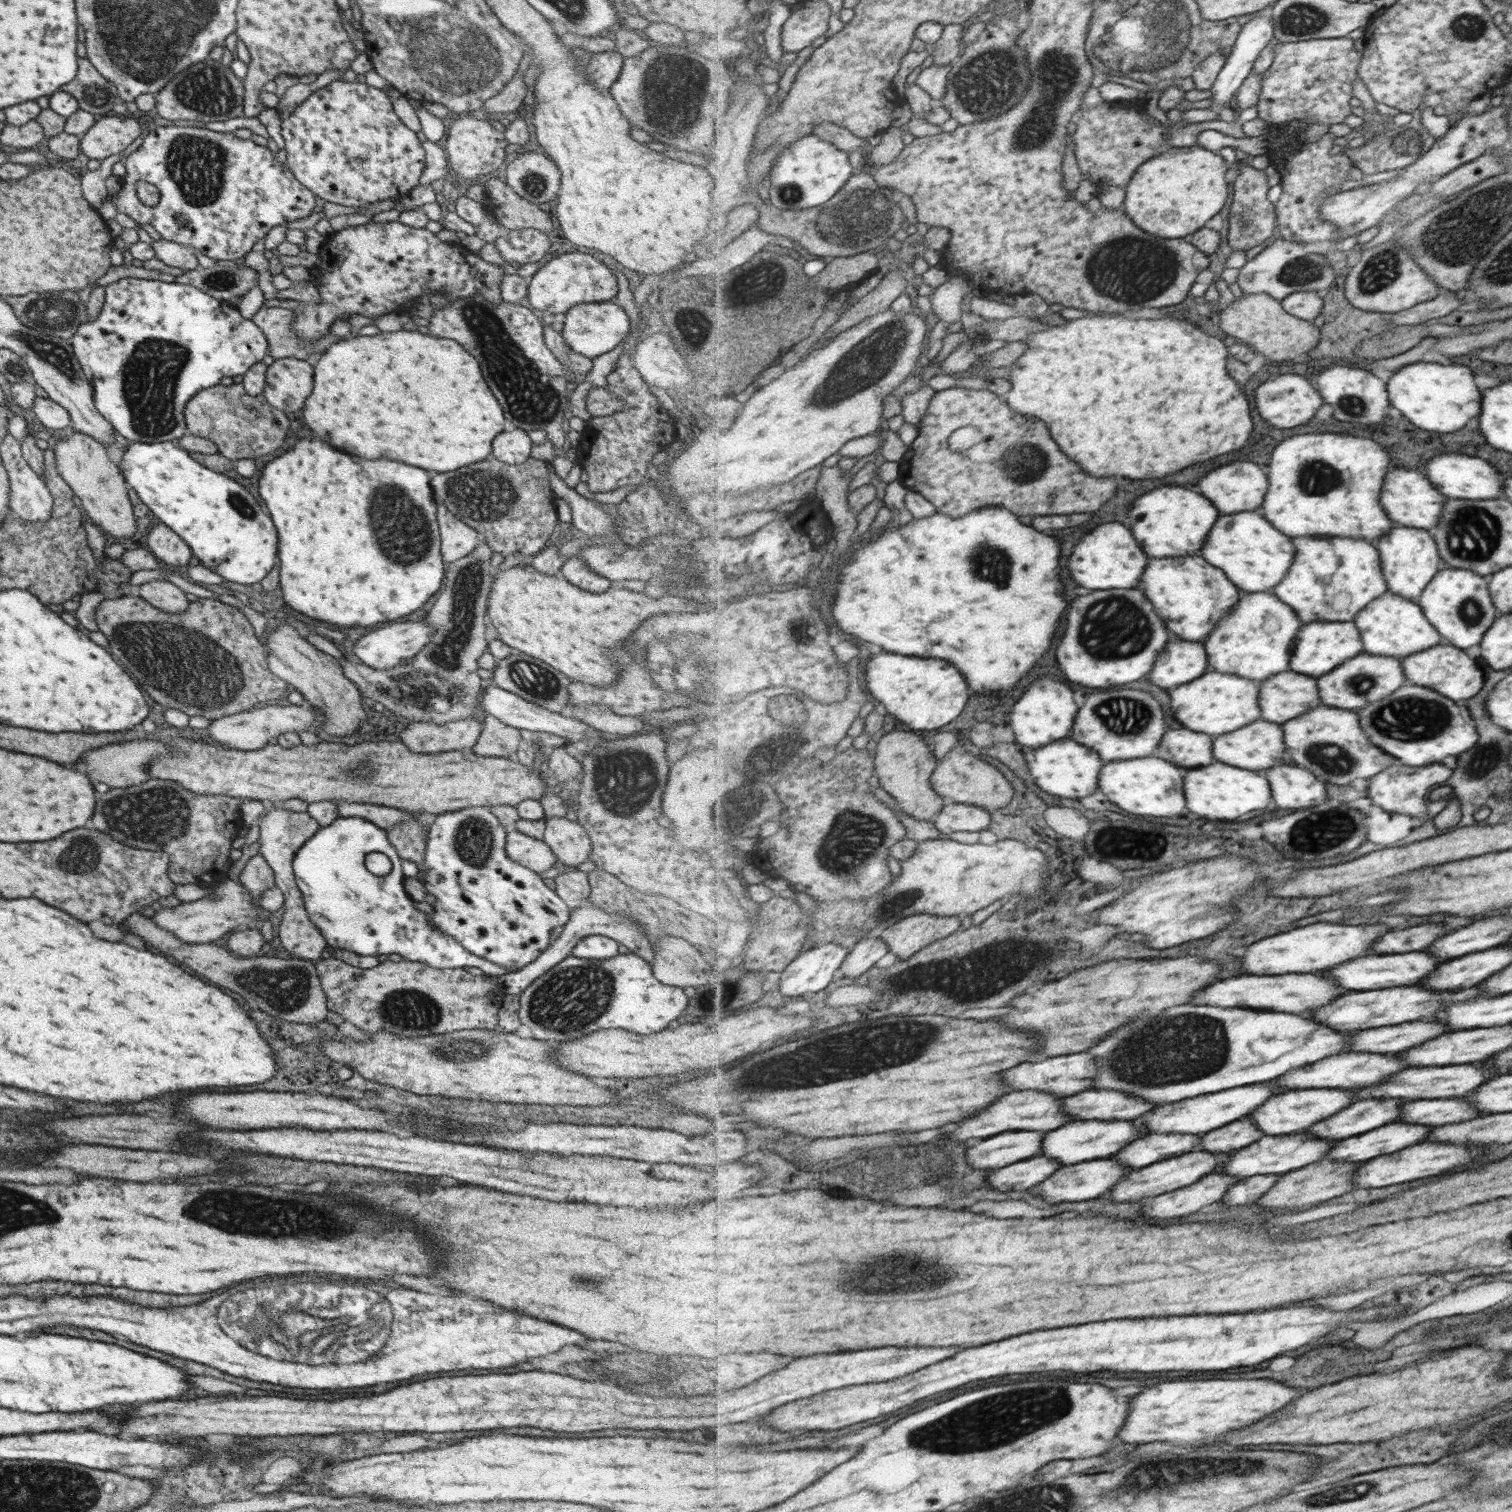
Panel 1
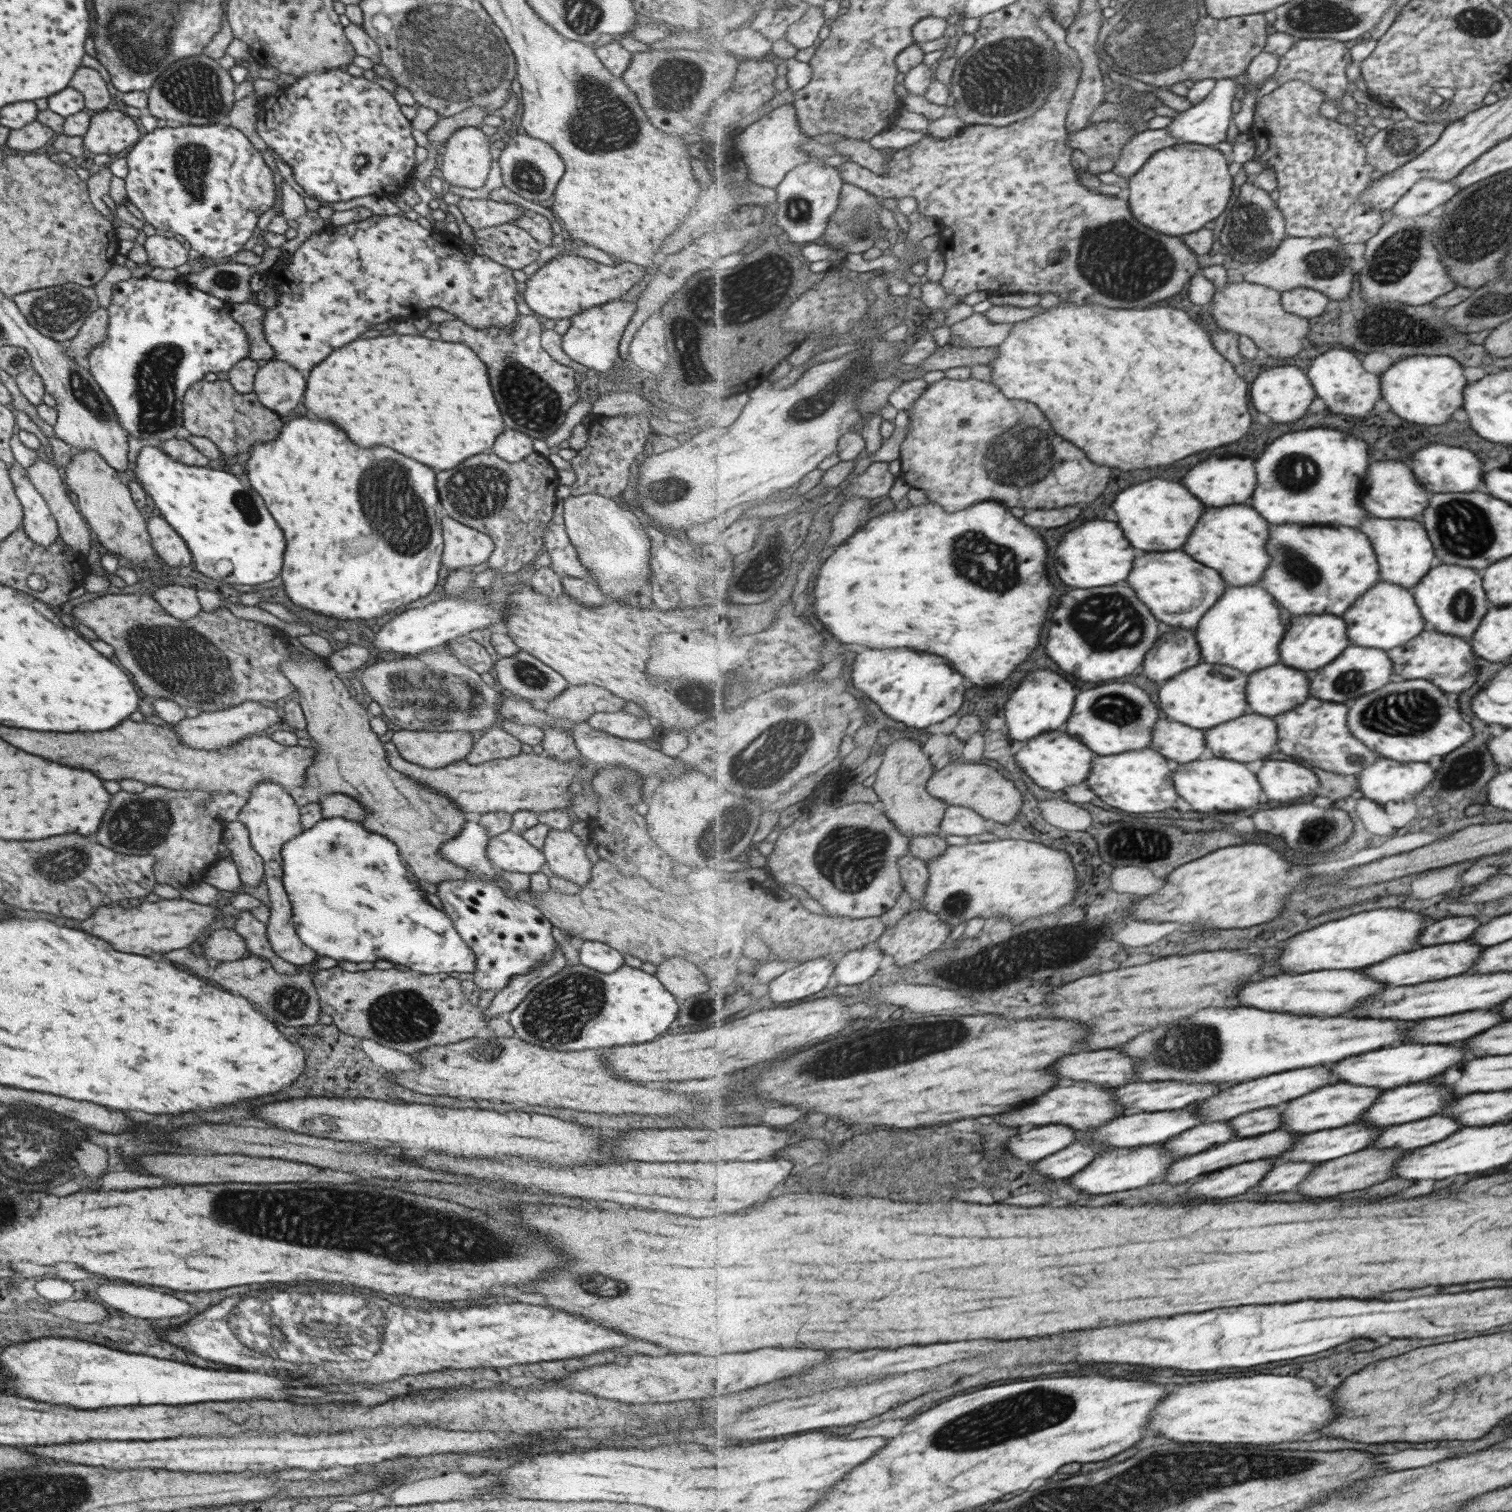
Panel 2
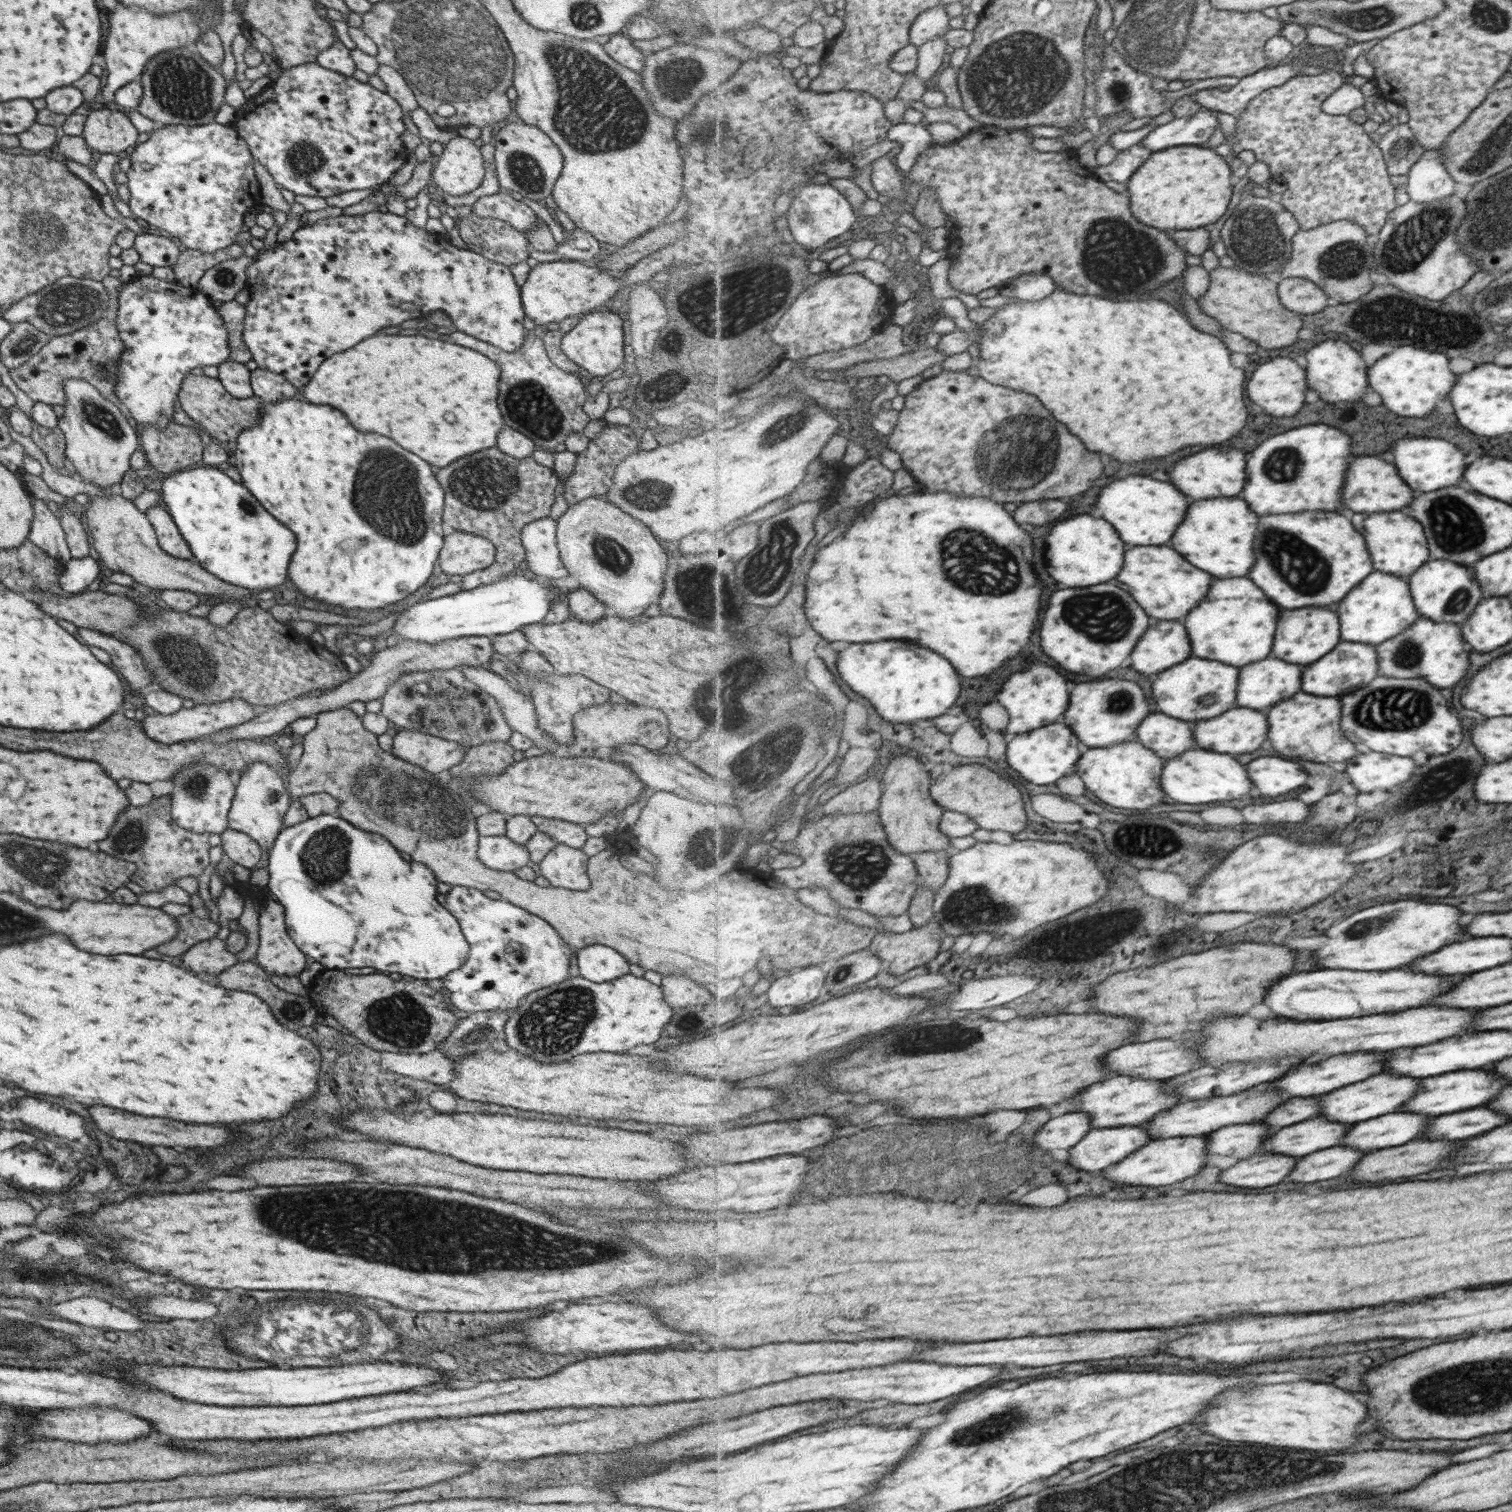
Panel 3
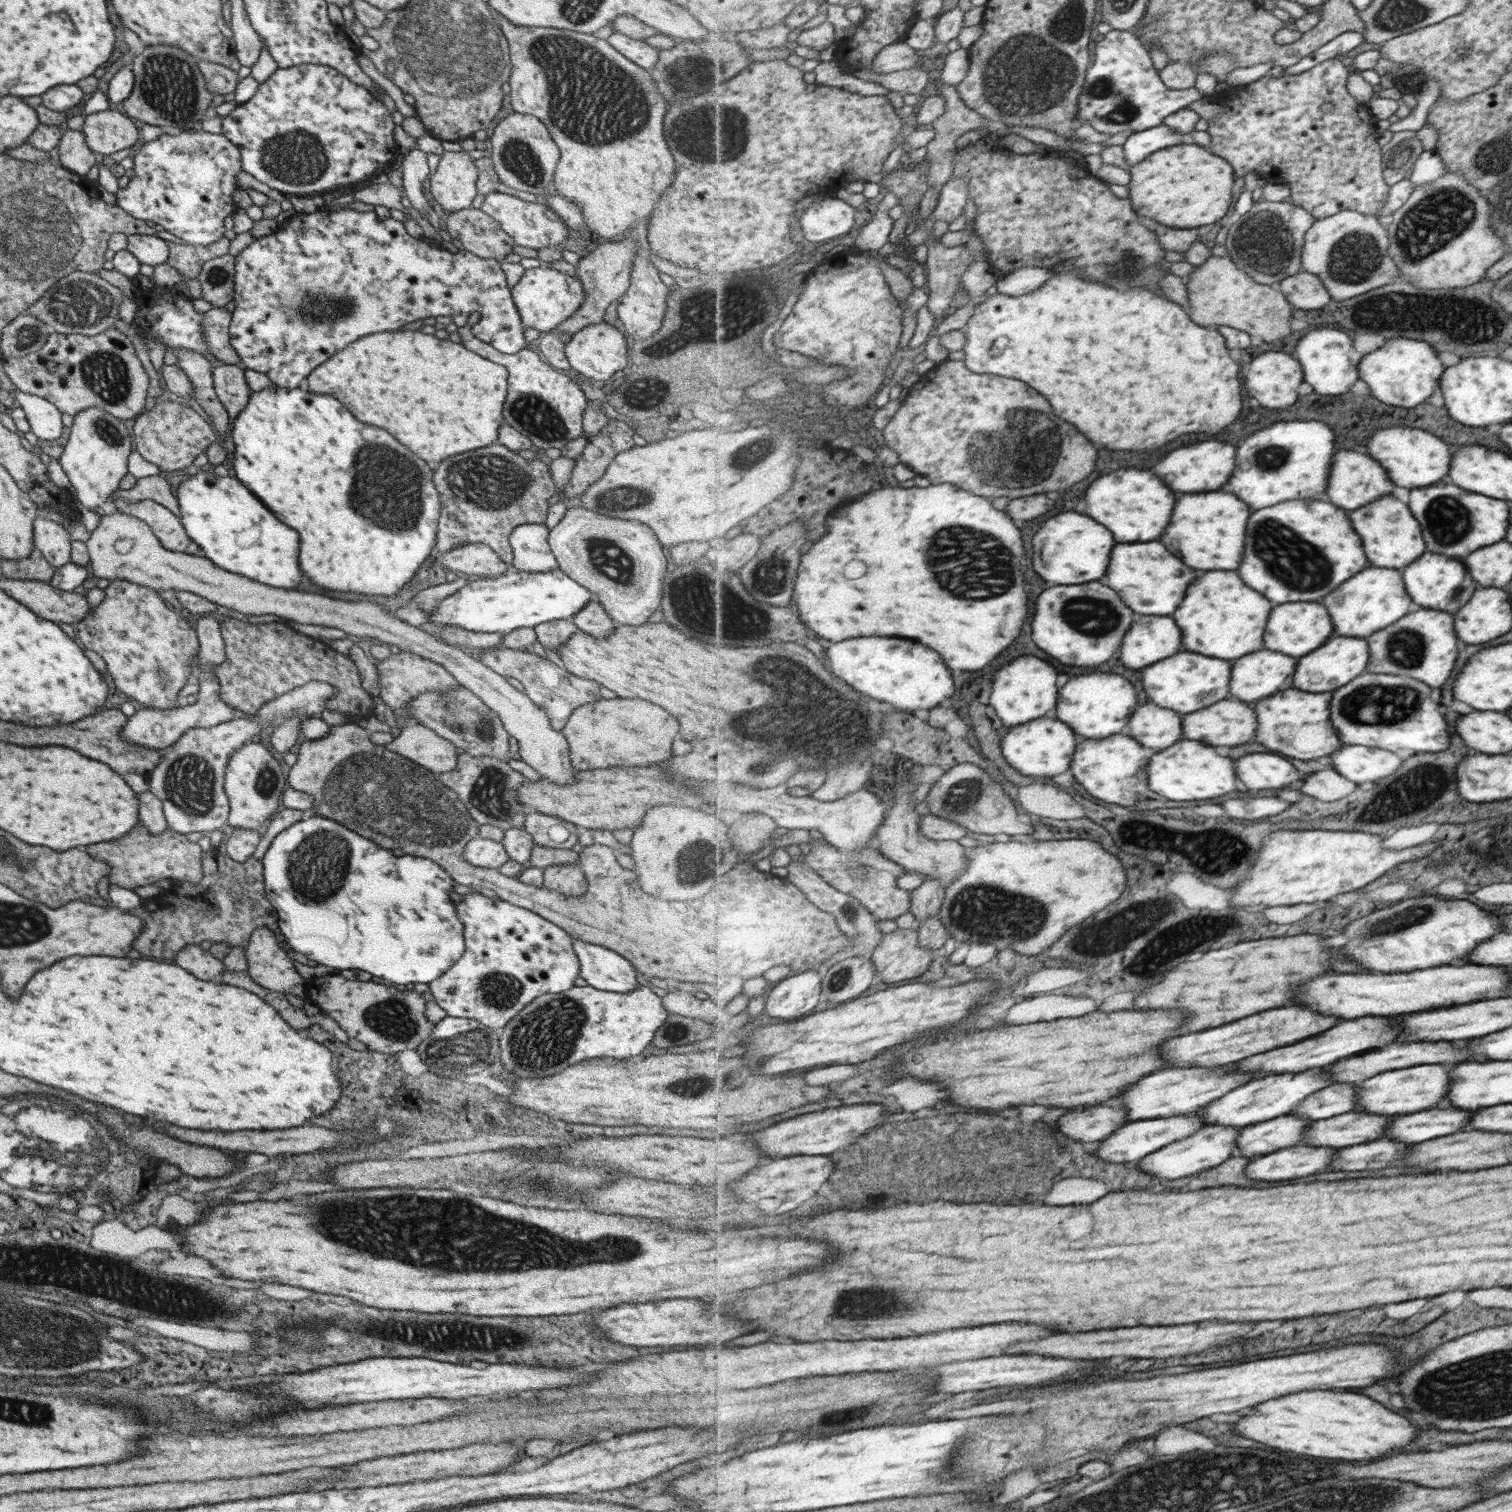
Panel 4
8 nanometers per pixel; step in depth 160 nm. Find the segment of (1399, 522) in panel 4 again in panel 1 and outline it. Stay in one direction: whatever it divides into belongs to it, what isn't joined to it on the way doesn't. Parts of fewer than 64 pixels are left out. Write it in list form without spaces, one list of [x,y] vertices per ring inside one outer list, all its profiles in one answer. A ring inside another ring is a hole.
[[[1391,528],[1389,534],[1384,534],[1375,542],[1380,555],[1380,569],[1383,571],[1387,591],[1391,594],[1401,595],[1414,603],[1419,600],[1420,594],[1428,586],[1428,582],[1436,576],[1439,557],[1436,544],[1433,544],[1423,529]]]

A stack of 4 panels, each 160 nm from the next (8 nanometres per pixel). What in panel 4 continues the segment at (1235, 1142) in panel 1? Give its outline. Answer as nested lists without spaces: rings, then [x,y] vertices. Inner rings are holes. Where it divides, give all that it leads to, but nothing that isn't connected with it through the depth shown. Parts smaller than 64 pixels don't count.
[[[1335,1084],[1308,1096],[1294,1108],[1293,1114],[1305,1120],[1323,1120],[1339,1116],[1355,1110],[1355,1098],[1355,1084]]]

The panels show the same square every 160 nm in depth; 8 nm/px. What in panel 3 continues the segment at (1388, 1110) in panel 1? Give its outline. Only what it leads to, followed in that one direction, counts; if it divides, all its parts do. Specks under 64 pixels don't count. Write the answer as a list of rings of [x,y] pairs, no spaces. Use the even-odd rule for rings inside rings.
[[[1457,1070],[1457,1072],[1443,1074],[1443,1078],[1441,1076],[1423,1078],[1421,1080],[1421,1094],[1417,1094],[1417,1098],[1413,1098],[1413,1102],[1409,1102],[1409,1106],[1405,1106],[1403,1112],[1439,1116],[1439,1114],[1451,1114],[1451,1112],[1475,1108],[1479,1104],[1485,1104],[1503,1086],[1505,1086],[1505,1082],[1501,1078],[1497,1078],[1489,1072],[1483,1072],[1483,1070]]]

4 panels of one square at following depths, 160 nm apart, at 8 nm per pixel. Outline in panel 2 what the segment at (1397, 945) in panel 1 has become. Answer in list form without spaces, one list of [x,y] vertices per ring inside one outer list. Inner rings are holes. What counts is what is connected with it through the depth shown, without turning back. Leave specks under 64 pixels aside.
[[[1445,918],[1439,922],[1429,924],[1429,930],[1421,934],[1421,946],[1435,946],[1435,944],[1449,944],[1449,942],[1459,942],[1471,936],[1471,930],[1479,926],[1477,920],[1473,918]]]

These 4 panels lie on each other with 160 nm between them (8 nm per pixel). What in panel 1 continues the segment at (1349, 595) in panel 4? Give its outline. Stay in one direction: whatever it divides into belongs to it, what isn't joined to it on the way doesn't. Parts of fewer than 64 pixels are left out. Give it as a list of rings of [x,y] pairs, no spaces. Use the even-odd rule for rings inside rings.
[[[1390,591],[1383,593],[1376,601],[1369,604],[1367,610],[1361,610],[1355,618],[1355,624],[1359,626],[1361,636],[1365,638],[1365,650],[1369,654],[1393,656],[1400,661],[1405,656],[1444,642],[1416,602],[1401,595],[1391,594]]]

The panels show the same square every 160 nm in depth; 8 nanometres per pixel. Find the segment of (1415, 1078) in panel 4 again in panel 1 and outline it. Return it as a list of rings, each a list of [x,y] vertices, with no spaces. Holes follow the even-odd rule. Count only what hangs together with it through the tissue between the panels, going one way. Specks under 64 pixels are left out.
[[[1313,1088],[1313,1090],[1293,1090],[1264,1102],[1265,1106],[1243,1118],[1252,1120],[1267,1135],[1291,1135],[1311,1129],[1313,1125],[1343,1112],[1349,1106],[1349,1092],[1333,1088]]]

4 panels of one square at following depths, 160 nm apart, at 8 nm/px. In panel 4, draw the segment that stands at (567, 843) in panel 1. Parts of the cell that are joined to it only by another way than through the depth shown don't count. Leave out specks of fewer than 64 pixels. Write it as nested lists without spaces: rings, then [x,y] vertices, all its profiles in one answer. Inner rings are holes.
[[[578,864],[551,865],[542,869],[542,886],[565,898],[582,895],[588,882]]]

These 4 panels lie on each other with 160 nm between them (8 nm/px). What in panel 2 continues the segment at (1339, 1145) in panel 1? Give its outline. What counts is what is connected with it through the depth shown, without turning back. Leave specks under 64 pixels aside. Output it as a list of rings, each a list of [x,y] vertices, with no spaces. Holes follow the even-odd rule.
[[[1443,1116],[1423,1118],[1421,1122],[1405,1122],[1401,1126],[1387,1126],[1383,1134],[1377,1136],[1377,1148],[1395,1148],[1395,1150],[1411,1150],[1419,1146],[1427,1146],[1439,1142],[1459,1130],[1461,1126]]]

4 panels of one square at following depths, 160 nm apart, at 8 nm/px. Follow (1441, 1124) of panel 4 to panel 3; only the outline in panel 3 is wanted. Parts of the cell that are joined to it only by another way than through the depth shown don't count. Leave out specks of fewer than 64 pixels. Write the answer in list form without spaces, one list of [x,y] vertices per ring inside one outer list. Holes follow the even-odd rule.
[[[1385,1114],[1385,1118],[1375,1118],[1369,1122],[1361,1122],[1349,1130],[1343,1138],[1343,1146],[1355,1150],[1375,1150],[1375,1148],[1389,1148],[1405,1144],[1417,1138],[1429,1116],[1417,1114]]]

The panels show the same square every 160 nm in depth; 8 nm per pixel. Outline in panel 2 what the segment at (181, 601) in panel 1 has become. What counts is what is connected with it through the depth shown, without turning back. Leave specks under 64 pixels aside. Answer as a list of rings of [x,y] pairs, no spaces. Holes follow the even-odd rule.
[[[175,583],[158,587],[151,592],[151,596],[167,614],[179,620],[187,620],[200,611],[196,591],[196,584],[189,583],[183,587]]]

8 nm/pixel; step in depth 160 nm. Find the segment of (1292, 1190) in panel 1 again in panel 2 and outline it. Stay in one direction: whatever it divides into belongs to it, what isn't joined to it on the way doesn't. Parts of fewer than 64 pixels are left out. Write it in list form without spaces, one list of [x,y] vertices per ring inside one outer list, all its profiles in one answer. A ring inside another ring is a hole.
[[[1369,1148],[1333,1162],[1325,1162],[1319,1168],[1315,1168],[1309,1178],[1305,1182],[1301,1182],[1299,1192],[1303,1196],[1311,1196],[1311,1198],[1325,1198],[1325,1196],[1337,1196],[1343,1192],[1353,1192],[1353,1190],[1361,1190],[1361,1188],[1369,1188],[1381,1180],[1389,1178],[1389,1170],[1395,1162],[1395,1150],[1377,1150],[1377,1148]]]

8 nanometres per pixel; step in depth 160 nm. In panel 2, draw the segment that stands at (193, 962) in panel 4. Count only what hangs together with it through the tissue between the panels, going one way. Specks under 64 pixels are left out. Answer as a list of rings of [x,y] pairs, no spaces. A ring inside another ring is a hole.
[[[222,929],[211,932],[203,942],[203,956],[216,961],[234,961],[248,955],[246,944],[233,929]]]

